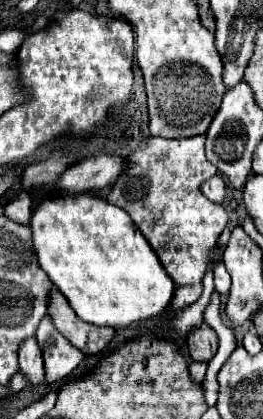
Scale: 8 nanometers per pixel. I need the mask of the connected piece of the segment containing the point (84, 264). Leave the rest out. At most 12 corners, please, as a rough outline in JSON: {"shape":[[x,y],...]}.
{"shape":[[45,198],[31,238],[75,314],[129,326],[175,284],[123,208]]}

